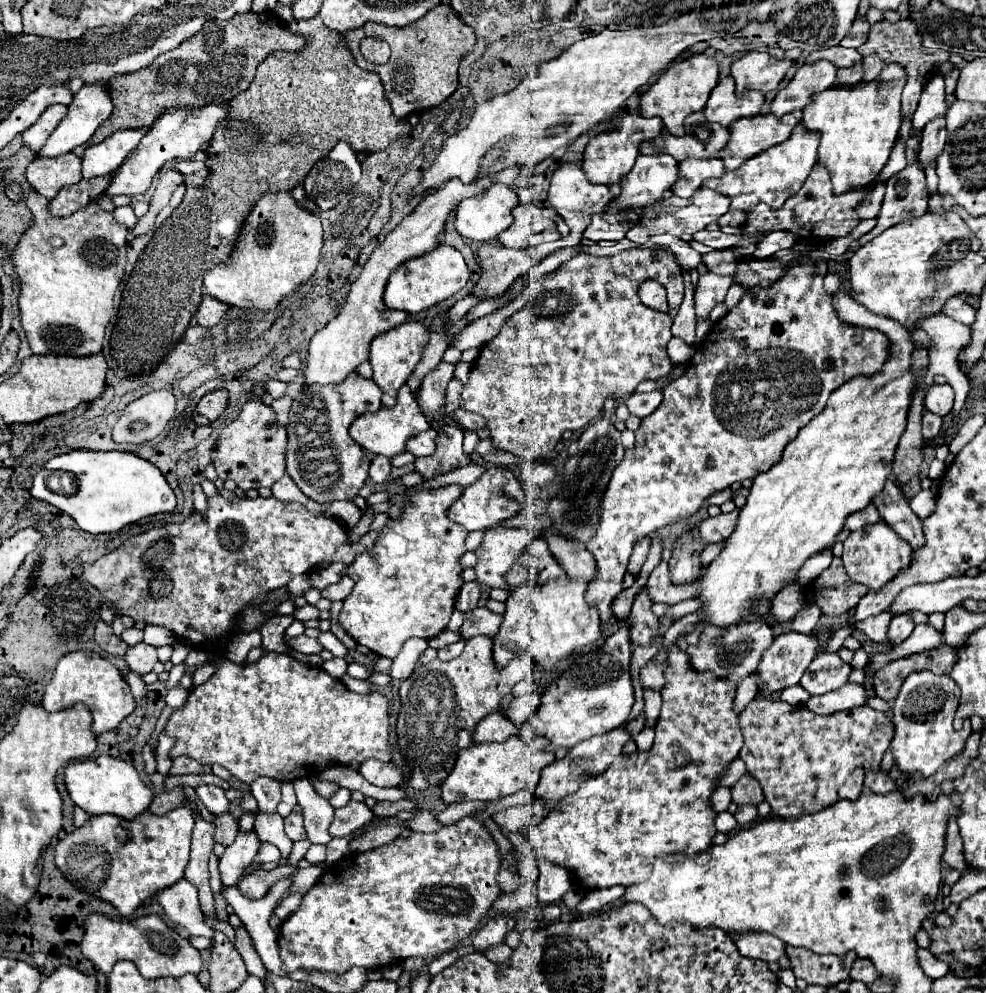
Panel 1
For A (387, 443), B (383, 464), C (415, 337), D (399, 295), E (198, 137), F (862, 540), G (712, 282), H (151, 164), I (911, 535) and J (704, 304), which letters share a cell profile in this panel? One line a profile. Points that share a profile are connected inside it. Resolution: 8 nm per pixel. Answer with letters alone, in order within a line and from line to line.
A
B
C
D
E H
F
G J
I

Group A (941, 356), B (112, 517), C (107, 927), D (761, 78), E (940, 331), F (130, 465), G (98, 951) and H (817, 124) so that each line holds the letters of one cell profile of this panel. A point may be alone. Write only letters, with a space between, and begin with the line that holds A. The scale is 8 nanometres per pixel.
A E
B F
C G
D
H

